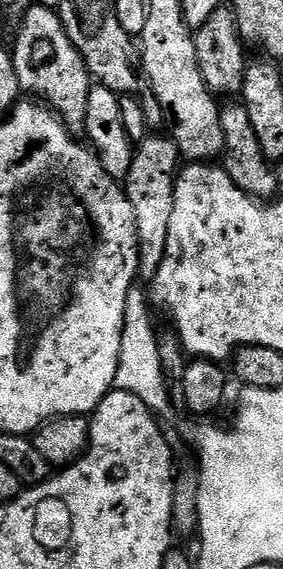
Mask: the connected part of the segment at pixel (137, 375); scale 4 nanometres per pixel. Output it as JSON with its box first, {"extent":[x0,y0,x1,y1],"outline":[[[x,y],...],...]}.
{"extent":[114,288,170,416],"outline":[[[140,288],[136,294],[128,292],[128,300],[124,308],[124,328],[120,336],[120,360],[116,368],[114,389],[136,396],[150,409],[151,414],[163,416],[162,414],[170,410],[170,390],[166,387],[167,375],[160,364],[160,352],[158,351],[160,336],[158,332],[154,332],[150,310],[152,311],[152,306],[148,301],[145,289]]]}

